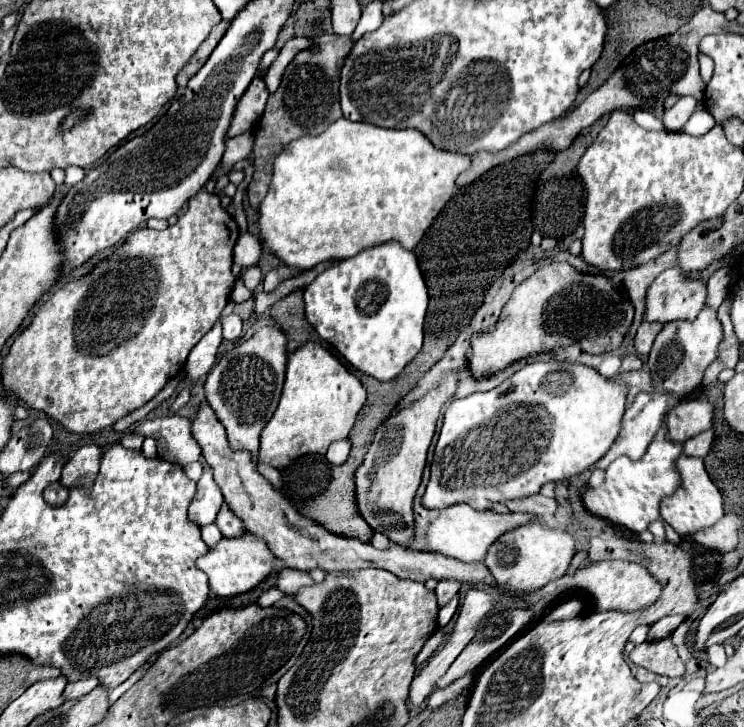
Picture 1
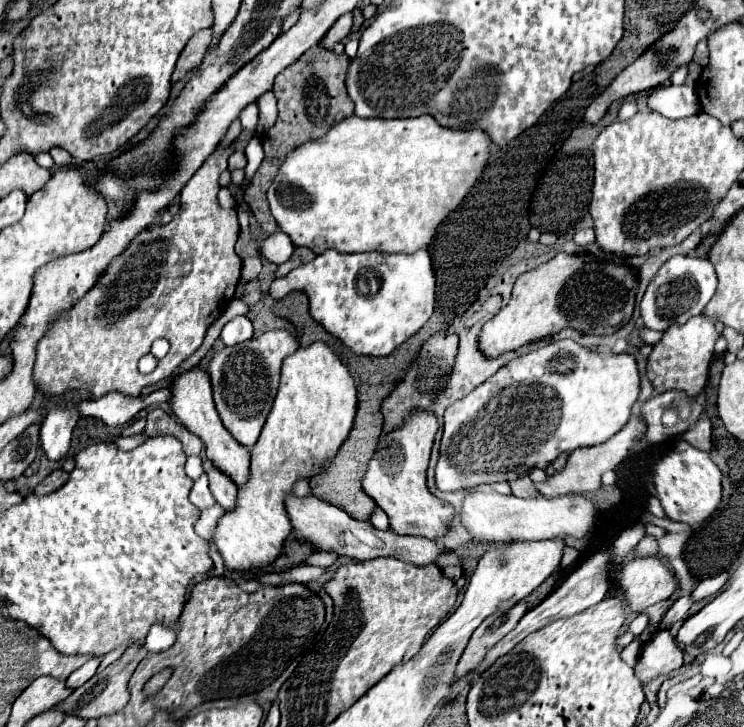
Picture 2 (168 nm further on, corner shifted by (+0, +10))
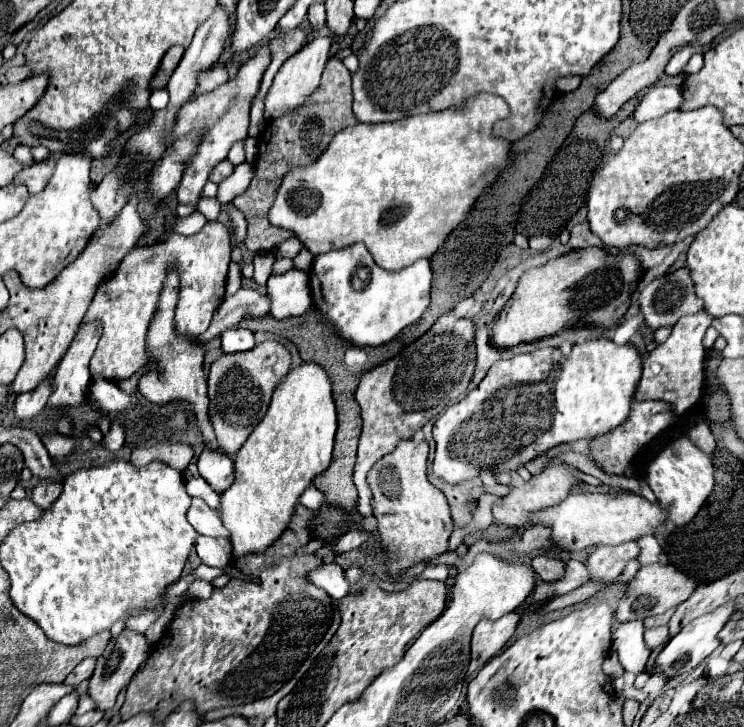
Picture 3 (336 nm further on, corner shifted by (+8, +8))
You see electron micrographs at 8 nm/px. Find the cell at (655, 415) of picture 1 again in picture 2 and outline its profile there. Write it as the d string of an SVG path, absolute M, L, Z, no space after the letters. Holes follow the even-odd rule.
M634 414L628 420L628 424L616 436L612 436L612 440L608 440L608 444L598 444L598 448L576 448L576 452L572 452L568 456L568 462L566 462L566 466L560 472L556 472L554 476L548 476L544 482L534 482L534 488L542 496L562 496L562 494L570 494L570 492L582 494L582 492L594 492L594 490L598 490L602 486L600 484L600 476L606 470L616 470L618 464L622 460L626 460L634 452L636 440L640 440L640 436L644 434L644 430L646 428L640 422L640 416Z

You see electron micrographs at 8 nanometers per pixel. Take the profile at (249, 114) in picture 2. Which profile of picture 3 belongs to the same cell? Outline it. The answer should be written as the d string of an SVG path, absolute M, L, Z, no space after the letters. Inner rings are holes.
M316 36L300 52L296 52L288 62L284 62L284 66L278 70L278 74L276 74L268 94L264 98L264 116L266 116L266 120L278 118L280 114L286 114L288 110L294 110L294 106L300 106L300 102L304 102L304 98L312 90L316 90L316 84L320 84L324 64L330 58L330 46L332 46L330 36Z

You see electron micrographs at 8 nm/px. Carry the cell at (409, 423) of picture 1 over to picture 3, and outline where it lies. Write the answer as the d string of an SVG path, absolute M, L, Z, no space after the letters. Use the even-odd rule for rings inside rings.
M420 436L400 440L398 446L380 458L368 472L368 484L372 490L374 516L378 520L378 532L388 546L390 574L398 576L404 568L422 560L430 560L448 550L448 538L454 530L452 514L446 496L426 478L428 442Z

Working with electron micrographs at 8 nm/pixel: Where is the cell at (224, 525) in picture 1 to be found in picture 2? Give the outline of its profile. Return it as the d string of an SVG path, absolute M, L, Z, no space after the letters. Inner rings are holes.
M212 466L208 470L208 480L210 480L210 490L212 490L216 502L222 508L232 510L236 504L236 492L238 492L238 486L232 482L232 478L228 478L224 472L220 472L216 466Z

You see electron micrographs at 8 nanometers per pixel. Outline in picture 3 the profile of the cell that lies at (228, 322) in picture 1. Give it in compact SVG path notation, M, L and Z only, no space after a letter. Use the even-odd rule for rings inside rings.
M228 328L220 334L220 338L222 338L222 350L226 354L250 350L254 346L254 334L246 328Z

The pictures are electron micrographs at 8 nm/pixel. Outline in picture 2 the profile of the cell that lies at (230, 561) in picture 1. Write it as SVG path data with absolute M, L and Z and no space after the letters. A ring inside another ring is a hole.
M314 342L308 348L298 348L292 356L282 362L280 388L274 400L274 406L266 418L262 434L254 448L250 450L250 478L244 486L238 488L236 508L228 510L216 530L216 546L226 562L228 570L252 570L262 568L276 560L282 550L284 540L292 532L292 524L286 514L284 498L292 494L294 484L300 478L312 478L320 474L332 458L336 456L340 444L346 440L352 422L356 416L356 386L348 368L334 356L334 352L324 346L324 342Z

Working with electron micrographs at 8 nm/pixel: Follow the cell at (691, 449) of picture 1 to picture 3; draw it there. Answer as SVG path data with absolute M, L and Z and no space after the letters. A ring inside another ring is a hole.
M698 422L690 432L688 432L688 438L706 454L712 454L714 448L716 448L716 442L714 442L714 436L708 428L706 422Z

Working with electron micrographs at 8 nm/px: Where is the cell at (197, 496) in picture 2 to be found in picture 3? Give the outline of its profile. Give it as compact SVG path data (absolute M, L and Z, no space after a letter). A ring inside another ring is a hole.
M192 498L190 510L188 510L188 522L198 530L198 534L204 536L228 536L228 532L224 530L220 516L216 510L208 508L204 500L200 498Z

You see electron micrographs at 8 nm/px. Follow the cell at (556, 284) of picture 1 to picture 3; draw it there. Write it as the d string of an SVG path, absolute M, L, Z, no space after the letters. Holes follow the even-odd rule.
M602 248L572 250L540 268L530 268L520 276L514 294L498 314L490 342L496 348L514 348L522 342L560 334L566 328L614 328L630 306L630 296L640 274L642 268L634 256L612 256Z

